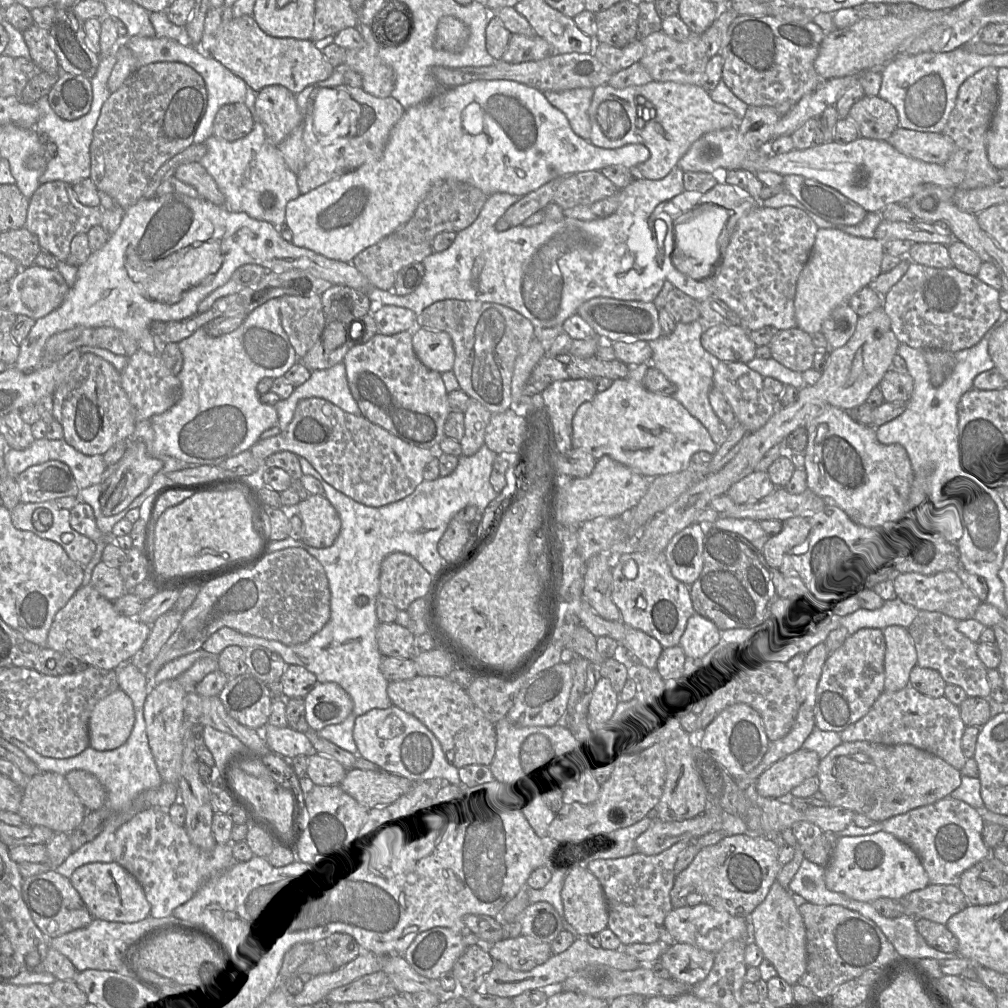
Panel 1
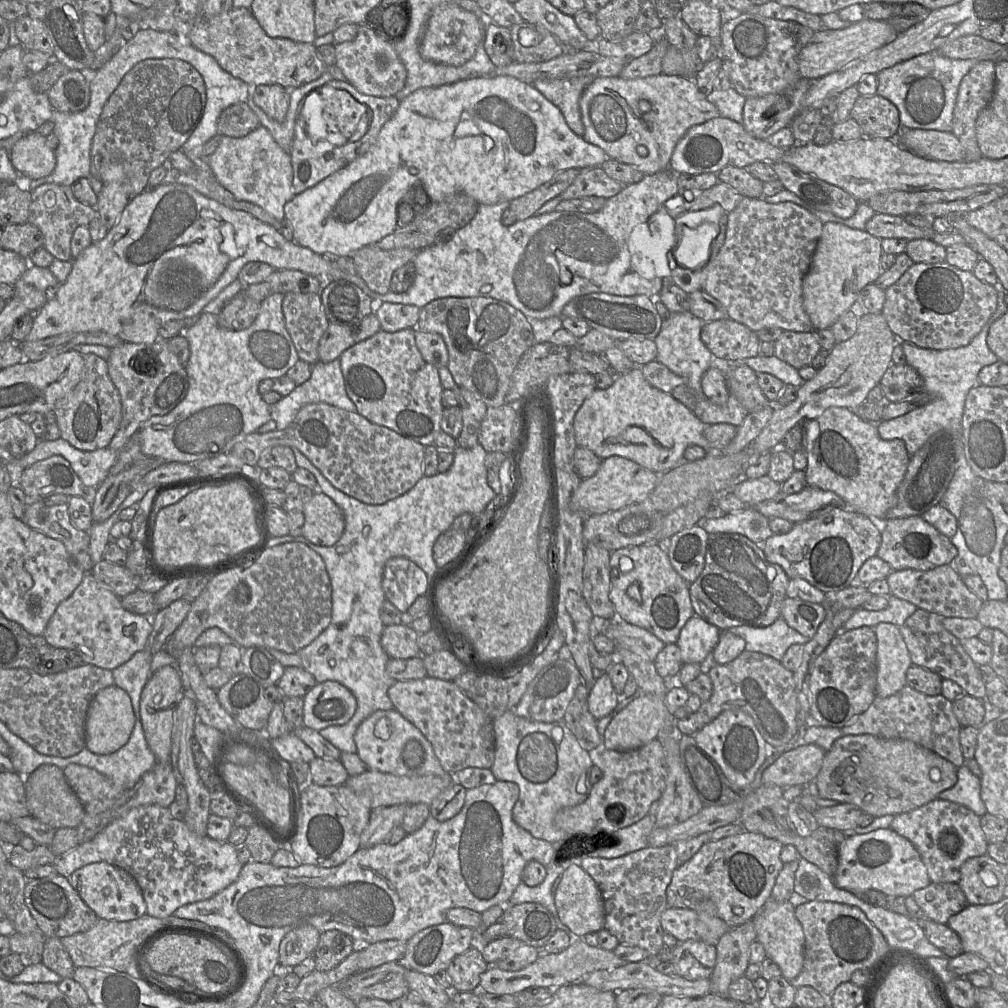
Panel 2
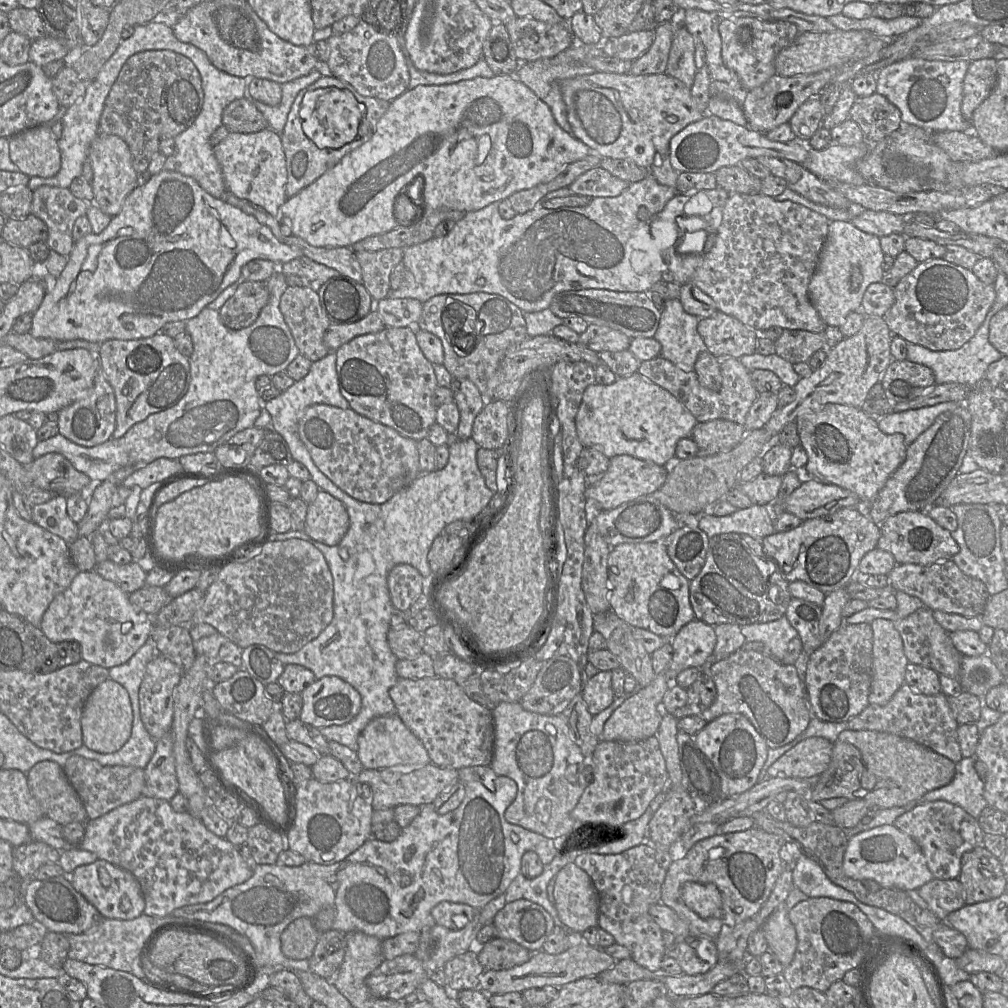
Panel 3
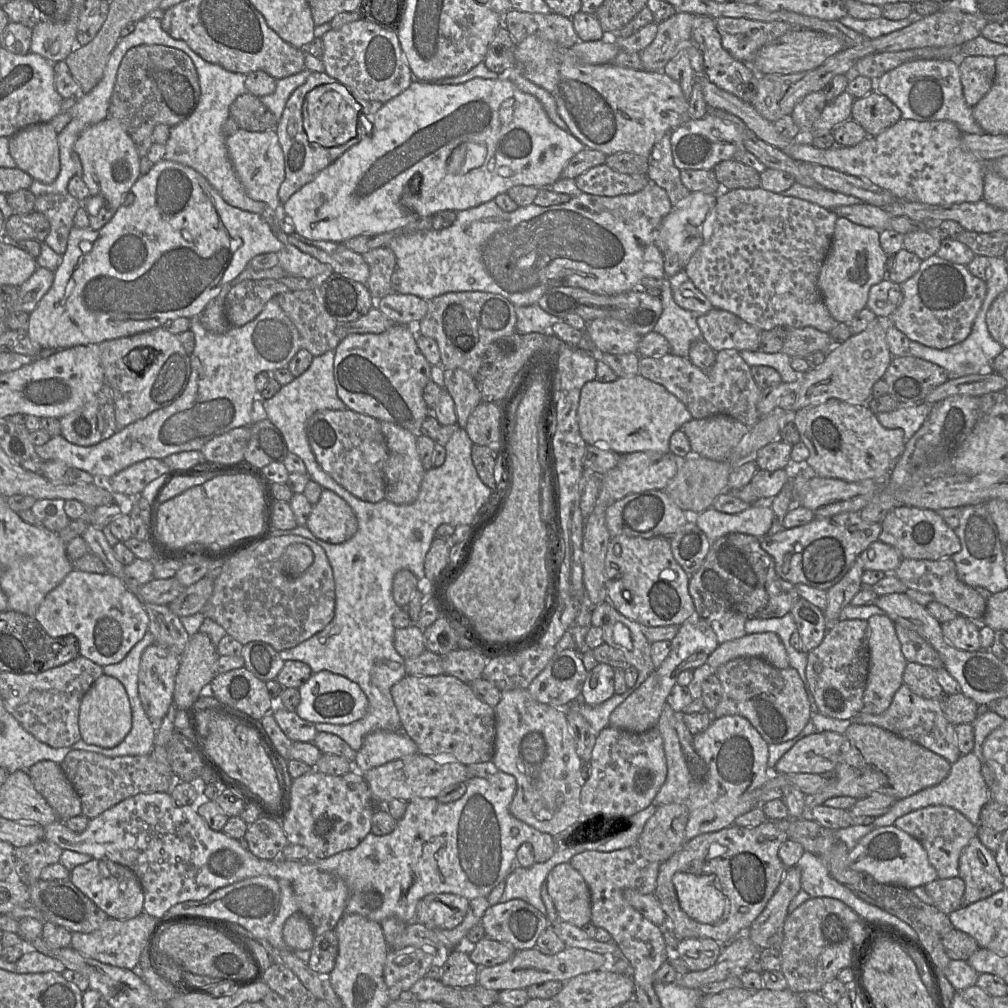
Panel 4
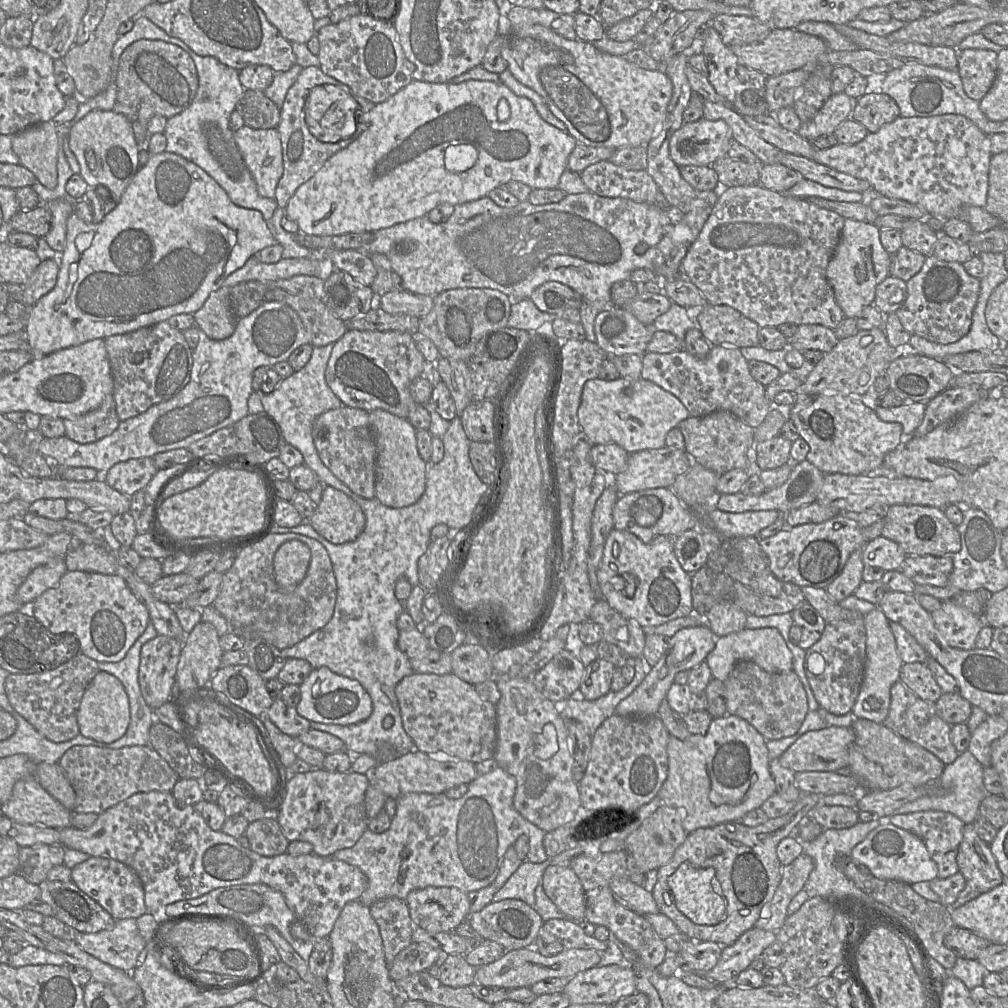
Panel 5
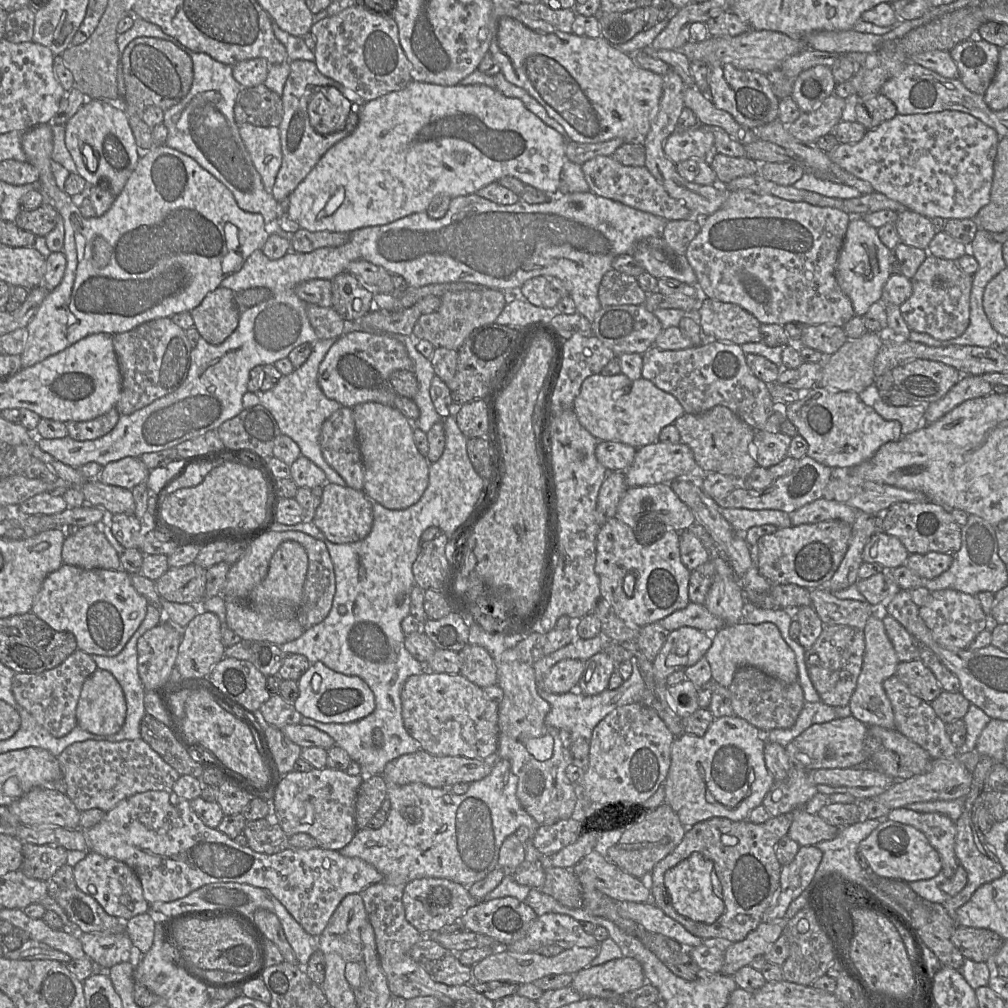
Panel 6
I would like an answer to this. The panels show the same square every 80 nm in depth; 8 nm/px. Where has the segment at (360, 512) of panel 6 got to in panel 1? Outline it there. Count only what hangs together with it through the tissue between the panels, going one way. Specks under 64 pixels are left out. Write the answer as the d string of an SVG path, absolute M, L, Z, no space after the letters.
M310 495L298 503L298 515L303 522L302 541L315 548L330 547L341 530L341 520L324 495Z

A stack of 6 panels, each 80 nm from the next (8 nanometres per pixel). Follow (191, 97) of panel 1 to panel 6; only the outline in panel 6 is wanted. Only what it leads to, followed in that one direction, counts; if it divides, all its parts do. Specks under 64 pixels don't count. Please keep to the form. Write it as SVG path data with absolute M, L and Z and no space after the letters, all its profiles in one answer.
M139 37L125 48L122 57L122 69L125 82L123 100L128 108L133 108L142 117L149 106L157 106L163 111L180 103L189 93L193 83L193 61L191 57L172 42L154 37Z

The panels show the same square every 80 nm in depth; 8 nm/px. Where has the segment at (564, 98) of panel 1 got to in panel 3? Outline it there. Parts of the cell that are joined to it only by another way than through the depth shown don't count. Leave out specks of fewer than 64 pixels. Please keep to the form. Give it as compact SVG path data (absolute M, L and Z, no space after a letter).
M574 38L573 44L552 58L542 58L532 62L521 63L514 76L529 87L551 109L557 124L566 132L572 133L567 119L566 105L562 97L560 83L562 80L596 72L592 67L584 65L585 60L598 56L606 56L600 44L580 43Z

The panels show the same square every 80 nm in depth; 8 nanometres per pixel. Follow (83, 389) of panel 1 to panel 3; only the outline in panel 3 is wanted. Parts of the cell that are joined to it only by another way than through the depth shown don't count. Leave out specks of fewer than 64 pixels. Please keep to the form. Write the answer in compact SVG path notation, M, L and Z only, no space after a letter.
M99 361L99 367L97 369L97 372L95 374L94 377L94 382L92 387L88 390L87 394L81 398L78 398L76 401L74 401L73 403L71 403L69 406L61 409L60 411L58 411L58 431L59 433L64 436L65 438L67 438L68 440L81 445L81 446L85 446L85 447L93 447L99 444L102 444L104 442L106 442L107 440L109 440L110 438L112 438L112 434L114 432L116 428L116 400L115 400L115 395L114 395L114 391L113 388L111 387L111 385L109 384L109 382L106 380L103 370L100 366L100 361Z

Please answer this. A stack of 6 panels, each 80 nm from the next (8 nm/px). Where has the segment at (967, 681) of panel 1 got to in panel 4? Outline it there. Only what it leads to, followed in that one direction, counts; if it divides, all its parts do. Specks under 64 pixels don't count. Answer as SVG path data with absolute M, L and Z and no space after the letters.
M895 624L895 631L901 644L901 651L908 663L918 663L937 670L944 667L938 652L916 632L911 631L900 624Z

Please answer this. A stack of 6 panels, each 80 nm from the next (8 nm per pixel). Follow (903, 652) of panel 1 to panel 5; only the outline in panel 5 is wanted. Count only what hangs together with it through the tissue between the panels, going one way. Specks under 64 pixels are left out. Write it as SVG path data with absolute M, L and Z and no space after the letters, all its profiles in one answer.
M879 608L870 611L864 617L866 630L865 670L859 695L851 711L854 720L867 719L883 723L888 715L891 701L890 690L893 684L900 680L900 669L904 664L898 654L895 637L889 623L890 621Z

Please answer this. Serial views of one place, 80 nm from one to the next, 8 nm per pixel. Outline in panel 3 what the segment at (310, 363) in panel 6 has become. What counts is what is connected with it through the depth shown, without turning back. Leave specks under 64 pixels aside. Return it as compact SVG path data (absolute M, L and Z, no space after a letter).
M336 351L330 352L322 359L312 362L310 370L304 378L295 381L291 387L283 391L279 396L265 403L265 408L272 418L272 429L284 438L293 459L307 467L311 475L311 480L317 485L320 470L315 465L308 449L301 441L298 432L299 420L303 412L314 404L324 404L341 409L350 408L349 402L340 392L336 369Z

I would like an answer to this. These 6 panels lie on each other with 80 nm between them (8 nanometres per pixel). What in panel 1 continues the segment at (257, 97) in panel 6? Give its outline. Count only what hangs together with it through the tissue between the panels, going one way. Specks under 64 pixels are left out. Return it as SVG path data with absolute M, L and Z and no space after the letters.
M245 103L225 104L218 110L213 135L232 142L247 136L254 127L254 118Z

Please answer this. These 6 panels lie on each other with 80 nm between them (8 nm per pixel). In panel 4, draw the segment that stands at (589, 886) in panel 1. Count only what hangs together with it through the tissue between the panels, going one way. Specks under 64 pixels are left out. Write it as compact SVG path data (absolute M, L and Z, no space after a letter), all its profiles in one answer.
M569 862L551 869L545 885L561 921L579 928L591 921L589 888Z

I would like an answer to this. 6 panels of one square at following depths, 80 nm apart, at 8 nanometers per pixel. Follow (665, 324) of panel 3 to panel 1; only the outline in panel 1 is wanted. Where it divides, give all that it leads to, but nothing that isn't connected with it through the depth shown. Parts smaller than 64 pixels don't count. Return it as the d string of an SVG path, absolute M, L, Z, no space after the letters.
M700 319L688 324L678 323L670 335L662 335L654 341L647 342L653 350L651 366L662 372L669 381L676 385L677 390L673 398L701 422L719 448L726 441L729 430L719 420L709 402L717 360L701 344L701 336L705 327L706 325Z

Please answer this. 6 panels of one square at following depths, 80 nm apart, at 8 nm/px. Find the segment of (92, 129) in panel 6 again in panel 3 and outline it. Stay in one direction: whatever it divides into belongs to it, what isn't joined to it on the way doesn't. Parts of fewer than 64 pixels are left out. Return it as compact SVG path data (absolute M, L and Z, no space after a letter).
M98 134L89 147L88 160L93 169L91 186L94 203L107 215L114 217L128 195L140 184L140 175L132 164L132 154L127 143L120 137Z

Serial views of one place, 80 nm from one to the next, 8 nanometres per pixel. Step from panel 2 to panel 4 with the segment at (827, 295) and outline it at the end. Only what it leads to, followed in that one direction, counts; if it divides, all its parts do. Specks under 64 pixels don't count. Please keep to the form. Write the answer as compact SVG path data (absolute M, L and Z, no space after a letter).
M838 217L832 243L818 277L818 287L831 316L848 323L867 305L871 286L886 278L887 254L880 245L880 231Z

